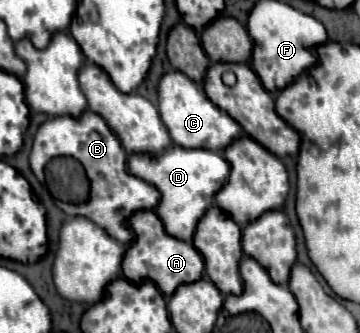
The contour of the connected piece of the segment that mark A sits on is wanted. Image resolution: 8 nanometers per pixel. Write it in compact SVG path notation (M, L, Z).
M152 210L134 212L134 216L130 216L126 220L126 226L134 234L134 240L122 258L122 274L128 280L132 280L132 282L150 280L158 286L158 290L166 298L170 298L180 284L190 284L194 280L200 280L200 276L204 272L204 260L202 260L200 252L190 242L178 240L178 238L166 234L160 218Z

